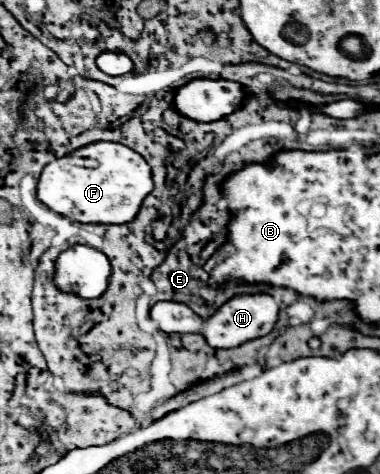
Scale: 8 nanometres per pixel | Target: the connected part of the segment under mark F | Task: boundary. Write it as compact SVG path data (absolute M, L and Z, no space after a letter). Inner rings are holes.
M94 142L64 158L52 160L42 170L38 180L38 200L50 210L76 222L128 224L136 218L142 200L152 188L152 170L138 152L116 142ZM80 162L96 162L96 166Z

